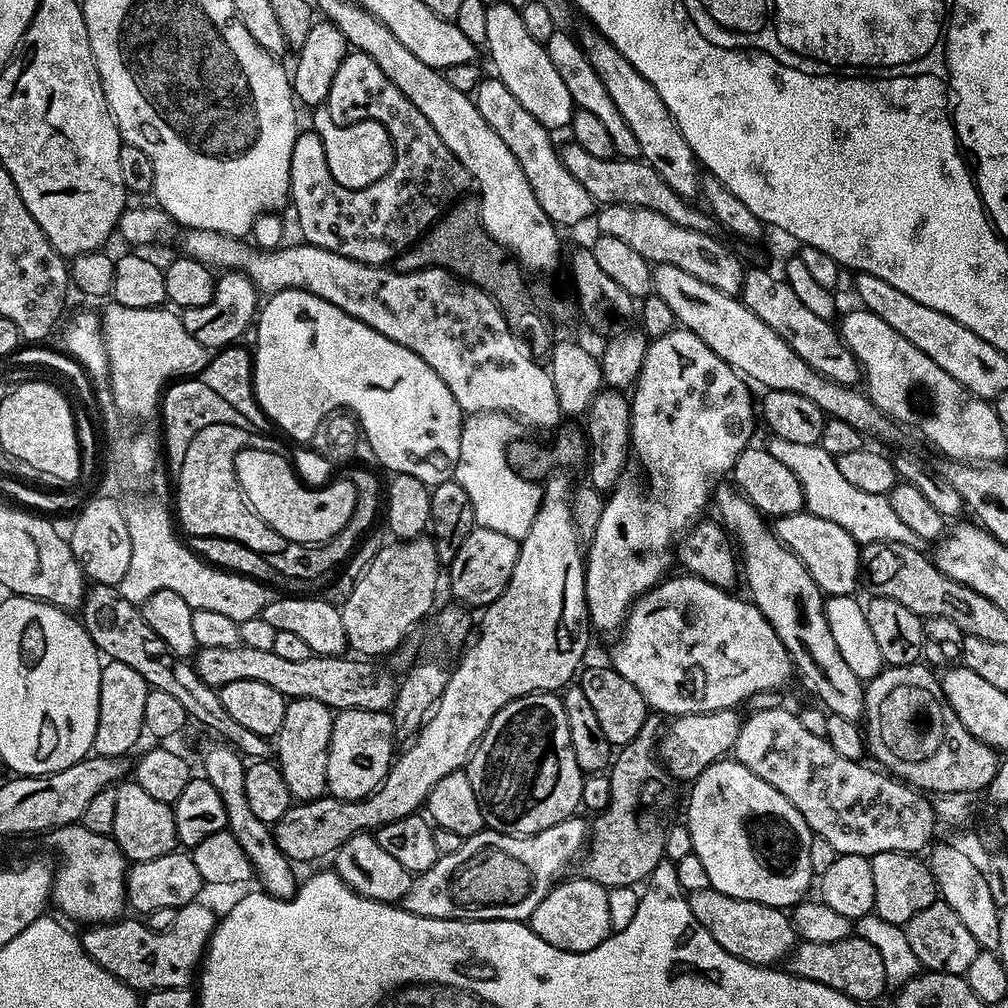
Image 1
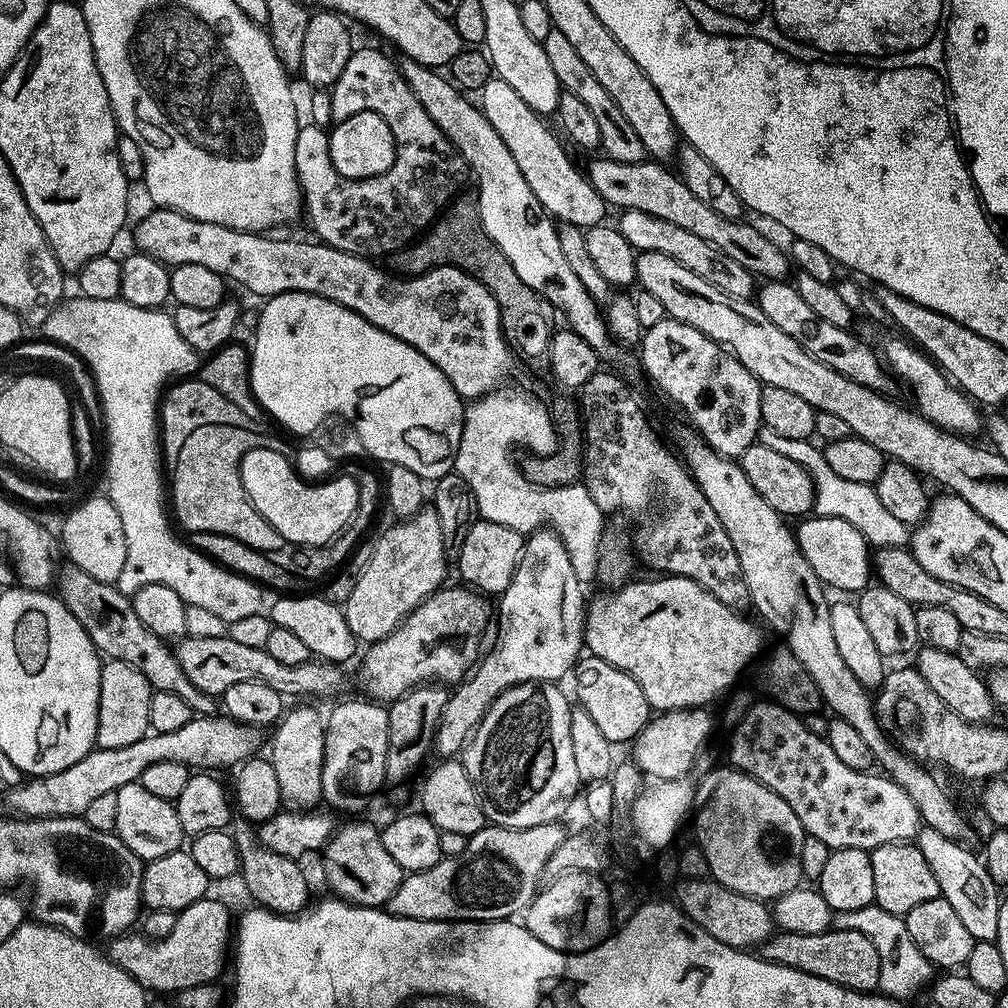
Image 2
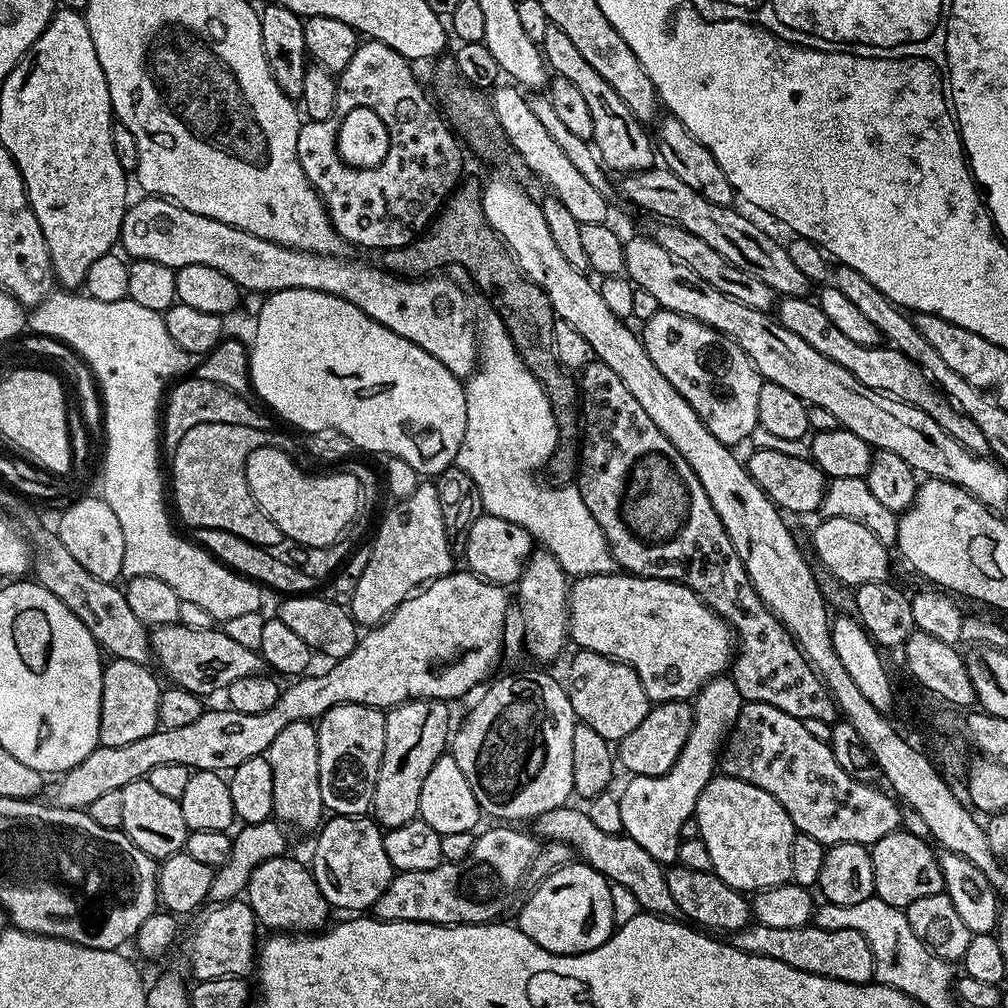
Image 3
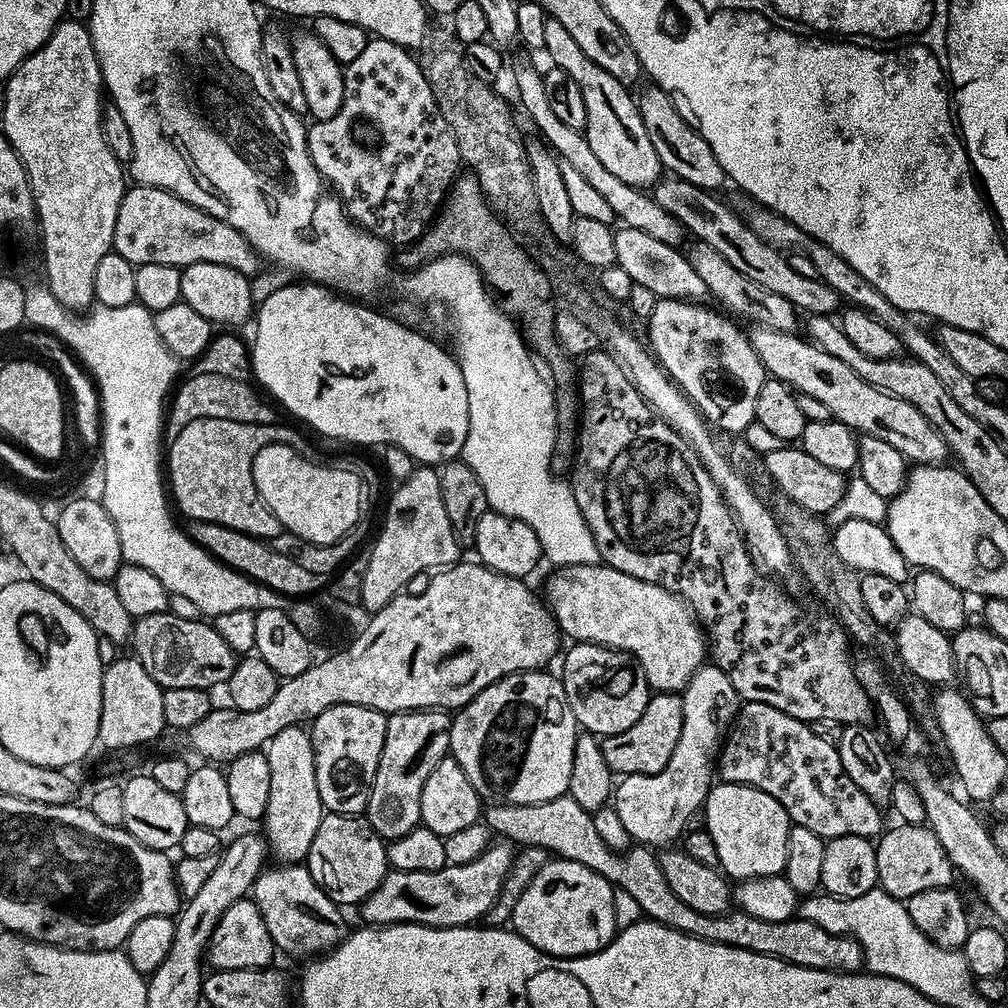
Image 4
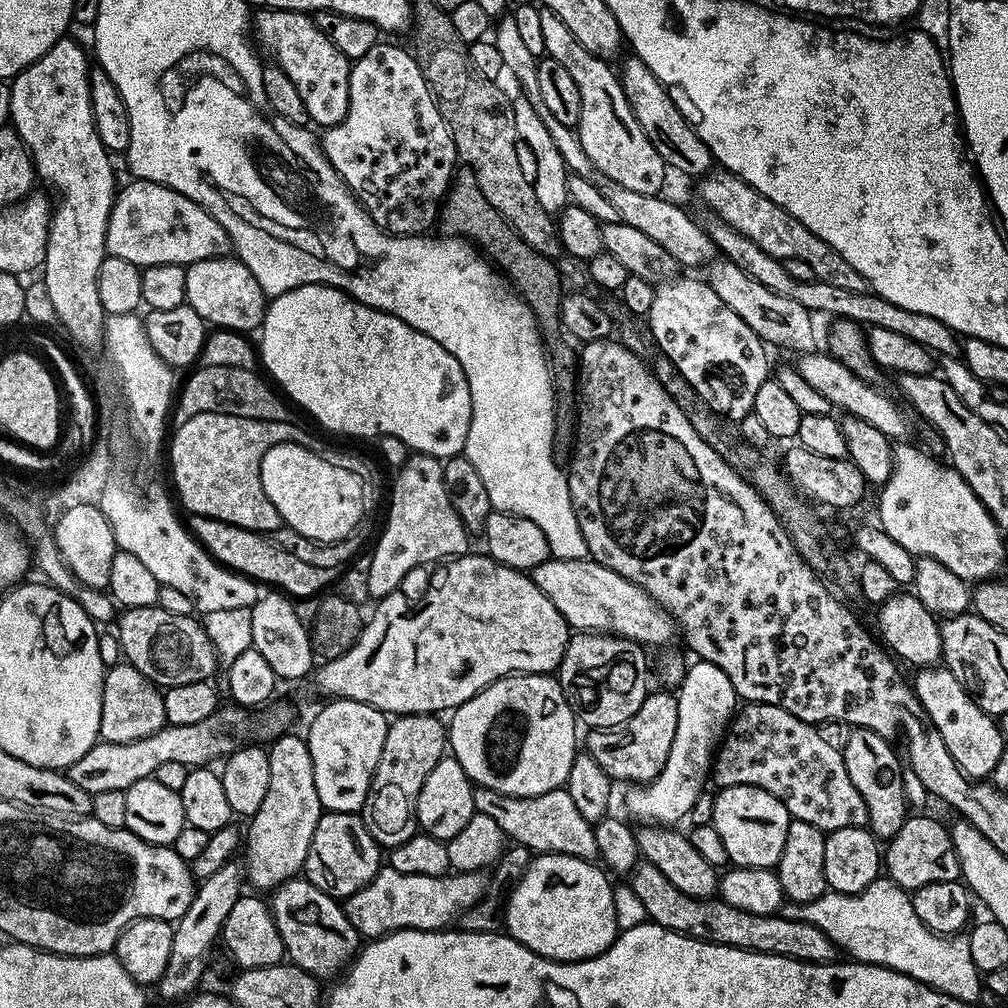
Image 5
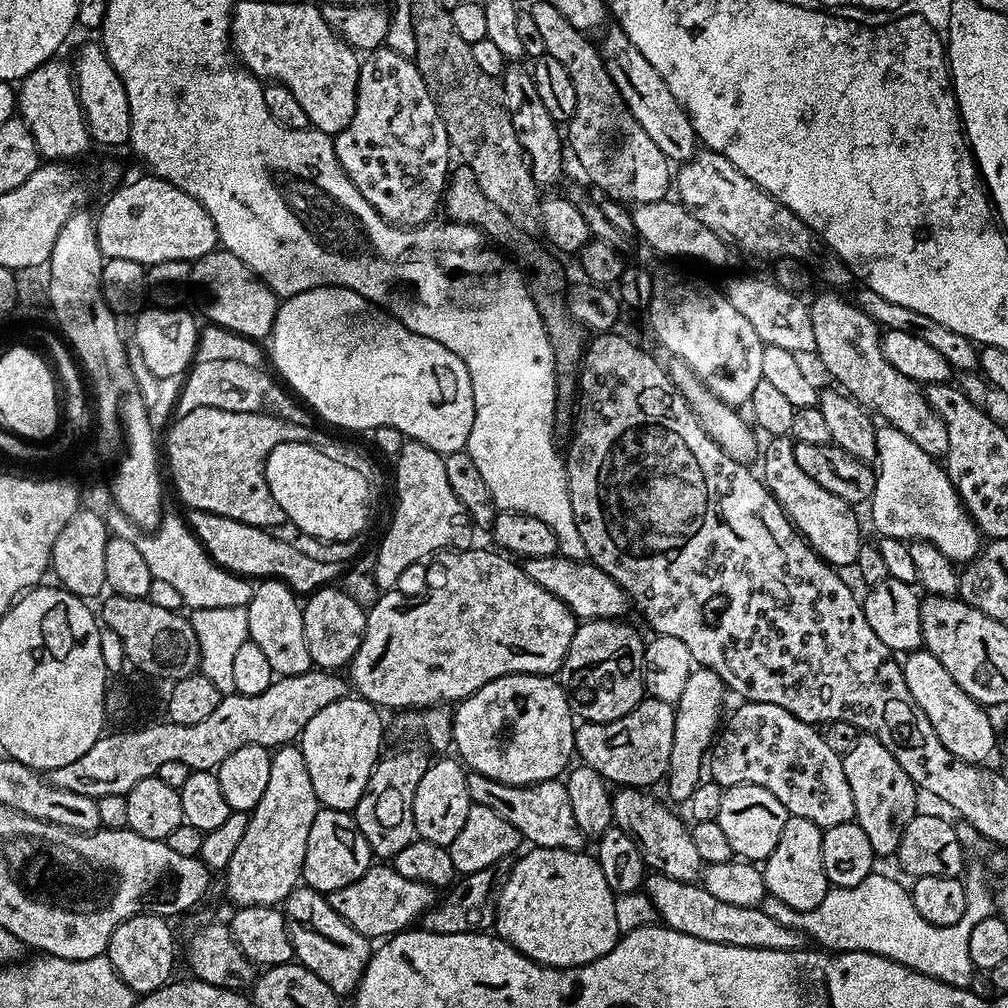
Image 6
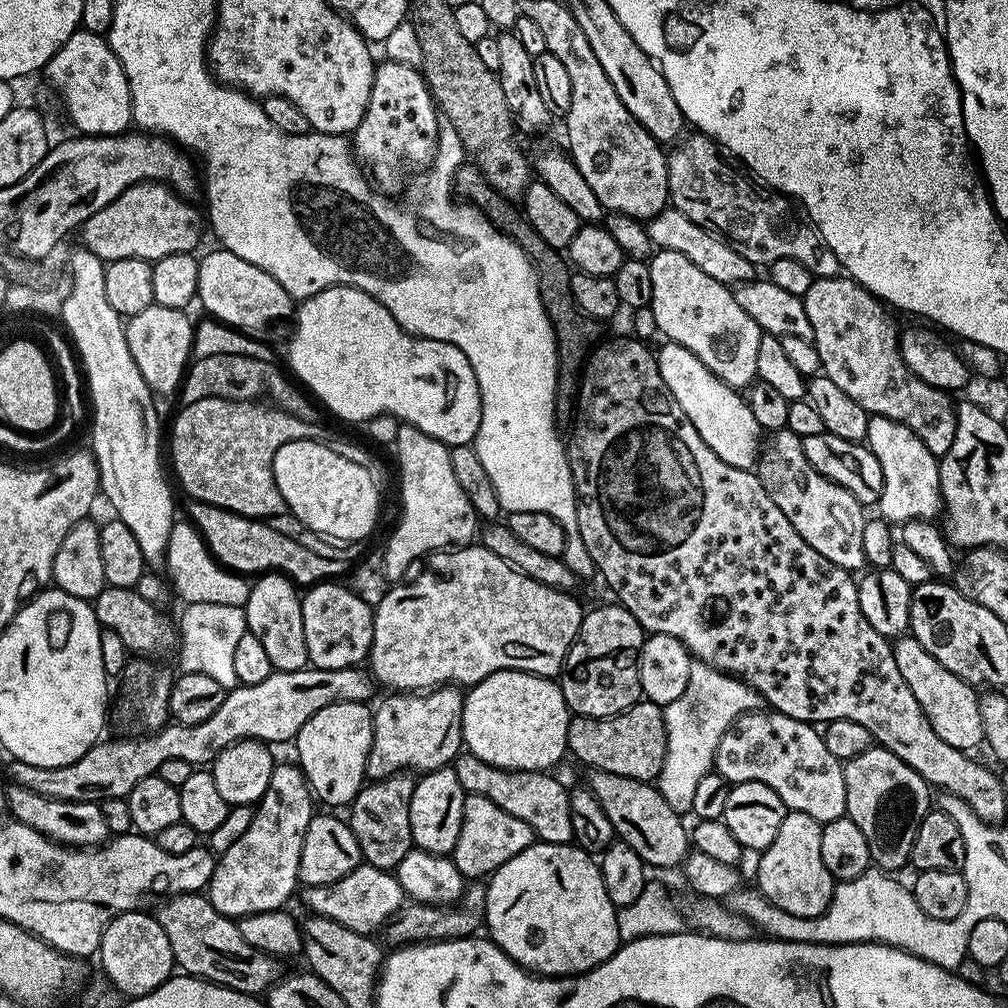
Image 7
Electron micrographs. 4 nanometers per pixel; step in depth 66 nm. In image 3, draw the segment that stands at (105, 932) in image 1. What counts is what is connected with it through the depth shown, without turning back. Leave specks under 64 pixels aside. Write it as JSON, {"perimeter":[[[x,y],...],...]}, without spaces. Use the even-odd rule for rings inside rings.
{"perimeter":[[[237,898],[212,906],[204,914],[204,921],[192,932],[192,945],[188,948],[188,964],[200,972],[205,980],[227,977],[247,977],[256,964],[258,925],[247,901]]]}

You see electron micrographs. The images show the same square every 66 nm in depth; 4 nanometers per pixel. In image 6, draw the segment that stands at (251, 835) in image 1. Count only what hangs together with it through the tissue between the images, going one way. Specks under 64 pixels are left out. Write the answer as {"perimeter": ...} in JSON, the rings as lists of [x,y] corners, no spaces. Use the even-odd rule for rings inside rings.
{"perimeter":[[[298,886],[284,899],[282,913],[298,963],[322,978],[339,997],[351,997],[364,977],[368,959],[374,951],[373,945],[368,945],[371,944],[369,937],[358,934],[354,926],[346,923],[342,914],[330,906],[325,893],[315,892],[307,886]]]}

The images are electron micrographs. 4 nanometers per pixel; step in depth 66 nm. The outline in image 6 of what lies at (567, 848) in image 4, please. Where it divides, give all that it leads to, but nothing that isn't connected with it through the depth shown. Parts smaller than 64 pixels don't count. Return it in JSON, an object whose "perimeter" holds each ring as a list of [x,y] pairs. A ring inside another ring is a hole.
{"perimeter":[[[468,772],[468,789],[473,804],[490,806],[494,814],[506,818],[514,830],[518,830],[529,845],[537,848],[570,848],[573,850],[585,843],[586,837],[578,828],[574,809],[570,806],[570,794],[559,779],[543,780],[537,784],[503,784],[494,778],[486,778],[477,772]],[[652,872],[645,879],[642,888],[655,906],[657,917],[667,927],[682,934],[690,934],[690,938],[702,938],[706,942],[758,950],[794,952],[805,947],[804,933],[790,926],[782,926],[782,922],[774,922],[774,918],[770,918],[770,914],[766,914],[763,907],[733,906],[731,902],[722,902],[719,898],[714,898],[714,894],[710,894],[710,890],[706,890],[699,883],[675,880],[660,872]]]}

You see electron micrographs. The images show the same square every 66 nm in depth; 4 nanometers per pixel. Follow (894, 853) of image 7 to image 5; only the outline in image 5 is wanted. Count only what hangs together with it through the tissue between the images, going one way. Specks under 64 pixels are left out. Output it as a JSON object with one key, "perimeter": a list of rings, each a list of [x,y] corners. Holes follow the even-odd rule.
{"perimeter":[[[856,726],[851,729],[849,741],[843,750],[846,762],[846,774],[850,782],[854,782],[854,790],[862,794],[862,802],[866,802],[868,811],[867,827],[873,836],[887,842],[902,826],[902,822],[909,815],[910,809],[904,801],[904,780],[900,777],[902,760],[896,757],[889,741],[879,736],[874,730]]]}

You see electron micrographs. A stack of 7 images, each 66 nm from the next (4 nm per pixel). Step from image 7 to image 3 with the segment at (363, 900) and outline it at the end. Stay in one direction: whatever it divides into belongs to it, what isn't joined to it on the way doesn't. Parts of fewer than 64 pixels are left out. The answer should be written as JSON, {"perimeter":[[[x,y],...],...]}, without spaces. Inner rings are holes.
{"perimeter":[[[492,826],[496,828],[488,828],[481,836],[477,835],[472,842],[472,849],[468,851],[468,855],[463,856],[459,862],[445,862],[438,865],[434,870],[422,870],[421,872],[396,872],[393,875],[390,886],[386,886],[386,890],[382,894],[382,898],[378,898],[374,909],[375,919],[378,920],[401,920],[402,922],[422,922],[423,924],[486,924],[497,919],[496,916],[508,903],[512,900],[512,895],[520,888],[520,883],[524,880],[524,875],[532,872],[532,863],[538,849],[538,840],[531,831],[519,832],[516,826]]]}

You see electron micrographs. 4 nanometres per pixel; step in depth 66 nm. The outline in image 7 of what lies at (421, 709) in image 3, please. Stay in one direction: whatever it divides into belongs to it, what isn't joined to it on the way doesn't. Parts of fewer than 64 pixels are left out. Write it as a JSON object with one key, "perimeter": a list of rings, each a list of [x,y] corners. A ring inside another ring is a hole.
{"perimeter":[[[396,772],[384,780],[365,783],[360,793],[352,799],[352,816],[347,817],[347,822],[354,830],[354,838],[358,838],[363,863],[395,870],[398,862],[402,862],[402,858],[406,858],[408,851],[413,848],[410,798],[414,794],[415,785],[416,780],[408,772]]]}

